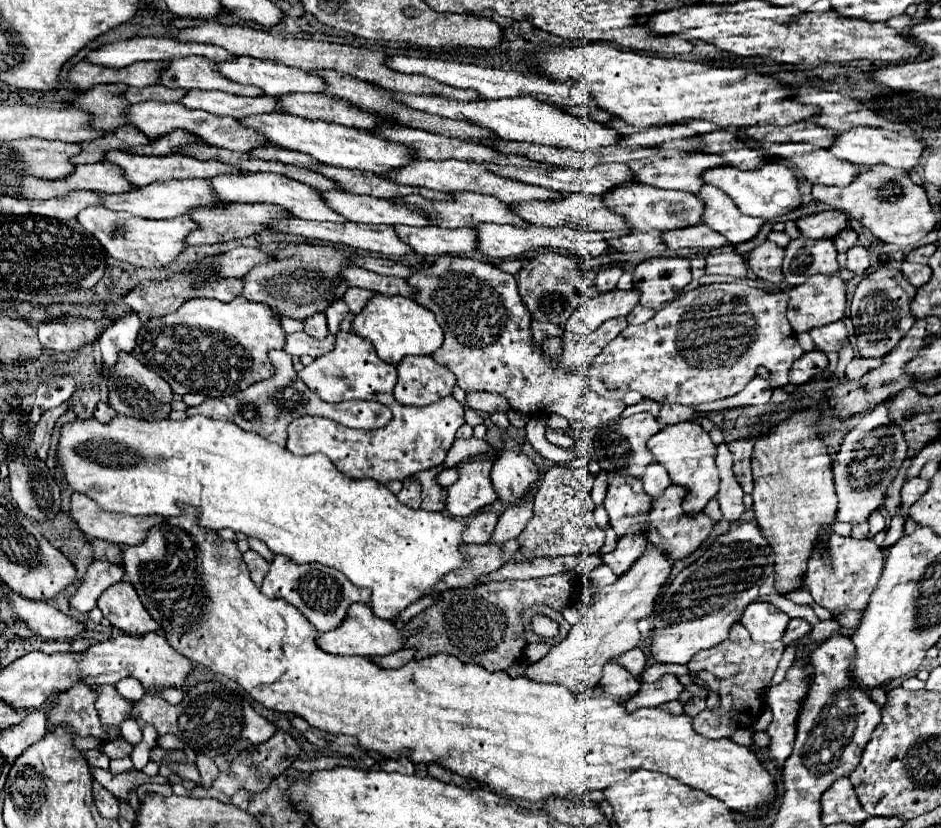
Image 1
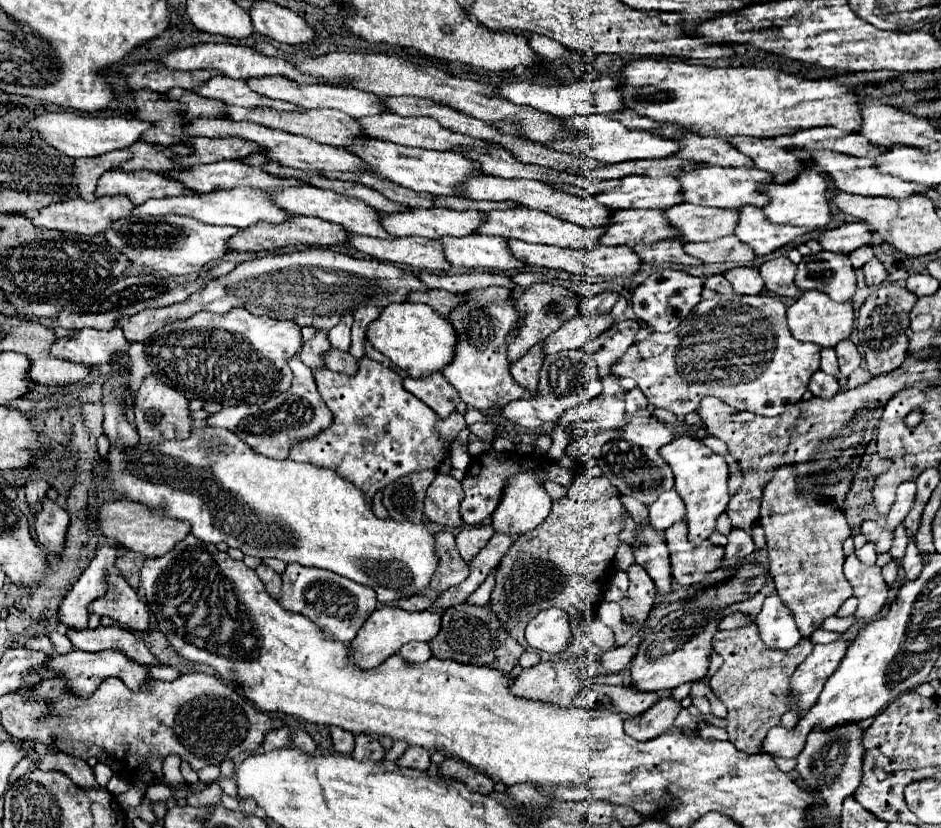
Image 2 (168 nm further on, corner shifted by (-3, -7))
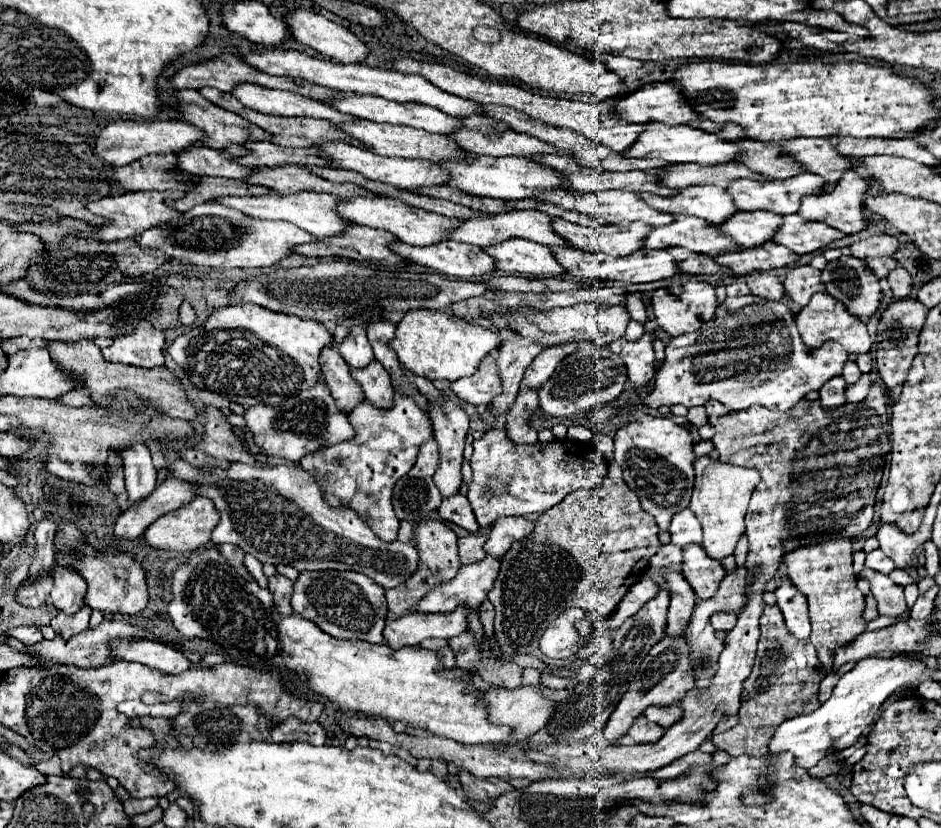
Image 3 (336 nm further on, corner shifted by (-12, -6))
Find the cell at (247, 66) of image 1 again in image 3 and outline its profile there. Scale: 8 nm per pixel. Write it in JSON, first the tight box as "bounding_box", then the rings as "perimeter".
{"bounding_box":[329,95,463,135],"perimeter":[[[345,95],[341,101],[329,103],[331,107],[339,109],[341,113],[355,115],[359,119],[375,121],[375,123],[391,123],[391,125],[407,125],[415,129],[423,129],[429,133],[441,133],[441,135],[453,135],[457,129],[461,129],[463,121],[457,117],[449,117],[447,113],[441,113],[439,109],[433,109],[429,105],[413,105],[413,103],[395,103],[395,101],[385,101],[381,97],[369,97],[369,95]]]}

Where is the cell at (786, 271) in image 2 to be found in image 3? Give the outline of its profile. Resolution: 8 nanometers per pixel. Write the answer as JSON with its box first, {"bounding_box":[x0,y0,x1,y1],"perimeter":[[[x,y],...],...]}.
{"bounding_box":[785,265,825,305],"perimeter":[[[809,265],[805,267],[789,267],[789,275],[785,279],[785,291],[797,305],[807,305],[811,295],[817,291],[825,291],[821,281],[821,271]]]}

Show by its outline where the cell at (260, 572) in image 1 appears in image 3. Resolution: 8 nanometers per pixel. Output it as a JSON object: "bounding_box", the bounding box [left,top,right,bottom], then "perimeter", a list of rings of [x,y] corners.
{"bounding_box":[269,575,293,615],"perimeter":[[[275,575],[269,579],[269,591],[273,593],[273,599],[275,599],[275,607],[281,615],[291,615],[293,609],[291,609],[291,591],[293,591],[293,581],[289,581],[287,577],[283,575]]]}

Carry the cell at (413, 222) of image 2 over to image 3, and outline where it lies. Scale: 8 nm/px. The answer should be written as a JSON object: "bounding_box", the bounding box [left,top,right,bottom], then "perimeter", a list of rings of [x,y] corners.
{"bounding_box":[449,209,573,247],"perimeter":[[[527,209],[527,211],[509,211],[509,213],[499,213],[493,217],[479,217],[479,219],[467,219],[461,229],[455,229],[453,233],[449,233],[449,239],[457,239],[461,243],[471,243],[471,245],[479,245],[479,247],[489,247],[489,245],[497,245],[501,241],[513,239],[513,237],[521,237],[521,239],[529,239],[541,245],[549,245],[549,247],[573,247],[569,245],[565,239],[561,239],[561,235],[555,233],[553,229],[553,217],[535,209]]]}

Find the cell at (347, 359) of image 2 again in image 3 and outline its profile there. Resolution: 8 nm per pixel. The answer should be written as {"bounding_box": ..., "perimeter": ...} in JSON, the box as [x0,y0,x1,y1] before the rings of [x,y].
{"bounding_box":[351,361,393,409],"perimeter":[[[373,361],[365,369],[351,369],[353,377],[361,383],[365,391],[365,399],[375,405],[377,409],[389,409],[393,407],[393,387],[391,377],[383,369],[379,361]]]}

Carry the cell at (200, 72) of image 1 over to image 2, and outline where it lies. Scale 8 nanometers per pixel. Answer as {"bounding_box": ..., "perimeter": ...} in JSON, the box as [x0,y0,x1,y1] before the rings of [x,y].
{"bounding_box":[194,76,302,110],"perimeter":[[[214,76],[208,82],[204,82],[202,86],[196,86],[194,92],[198,96],[204,98],[214,98],[220,100],[224,104],[234,104],[234,106],[242,106],[242,108],[274,108],[274,110],[302,110],[302,108],[294,108],[288,102],[280,102],[280,100],[272,100],[266,96],[260,96],[256,92],[252,92],[246,86],[246,80],[234,80],[228,76]]]}

